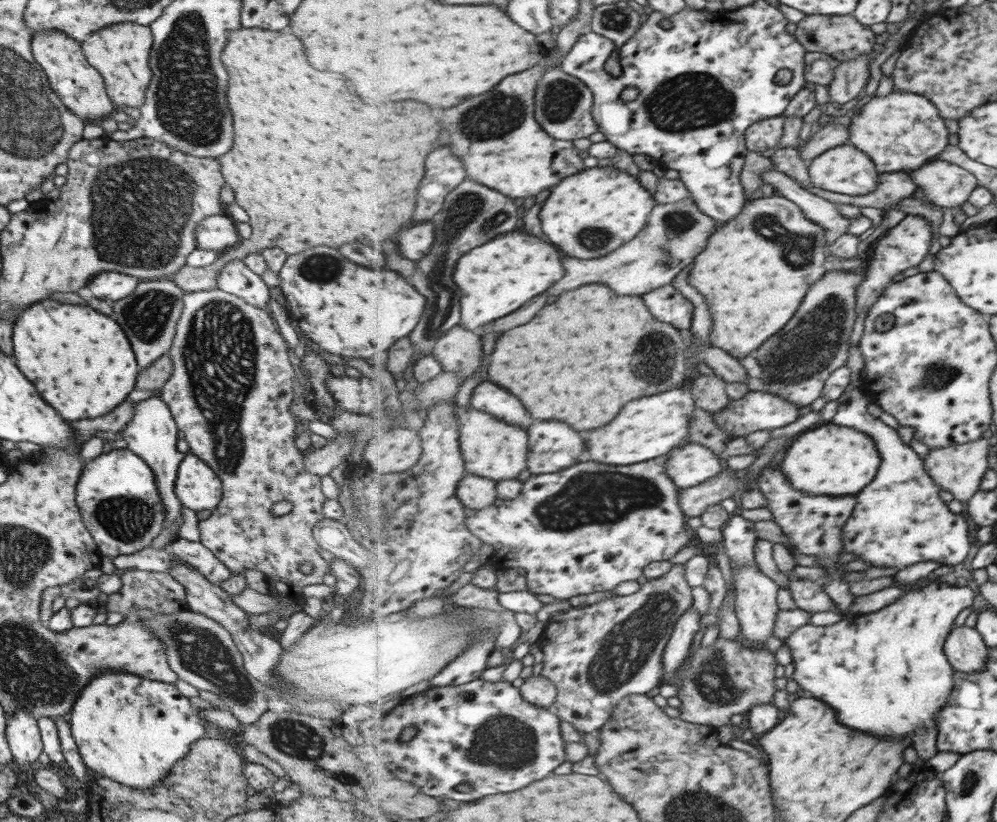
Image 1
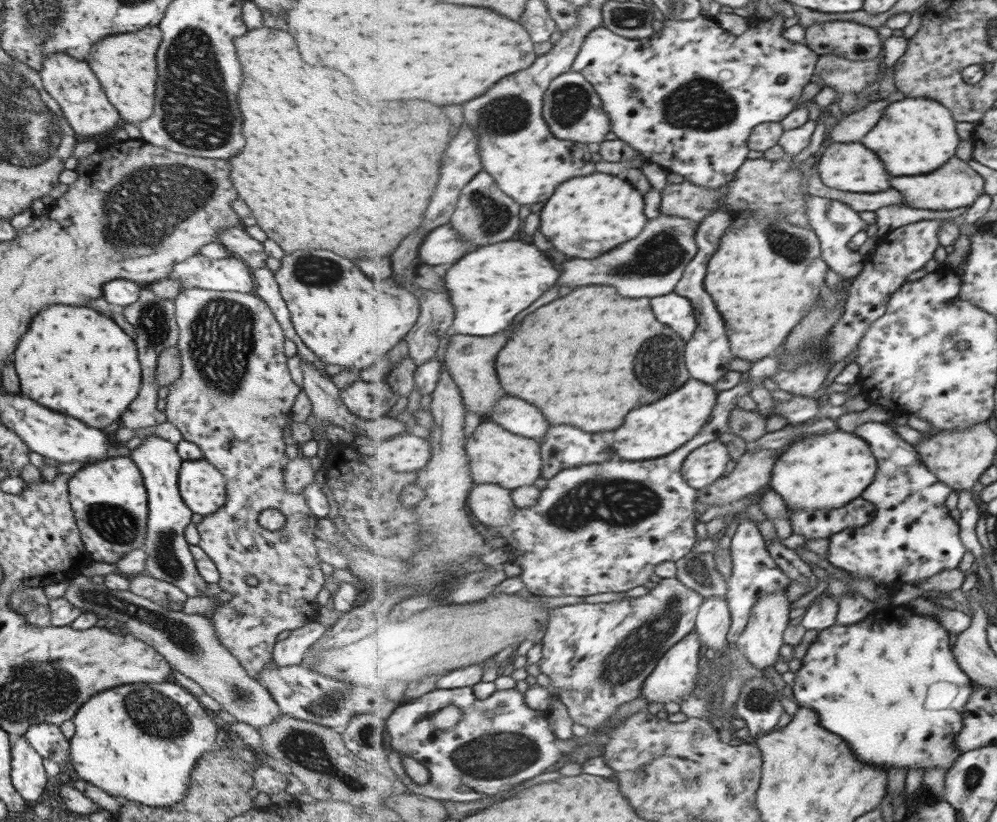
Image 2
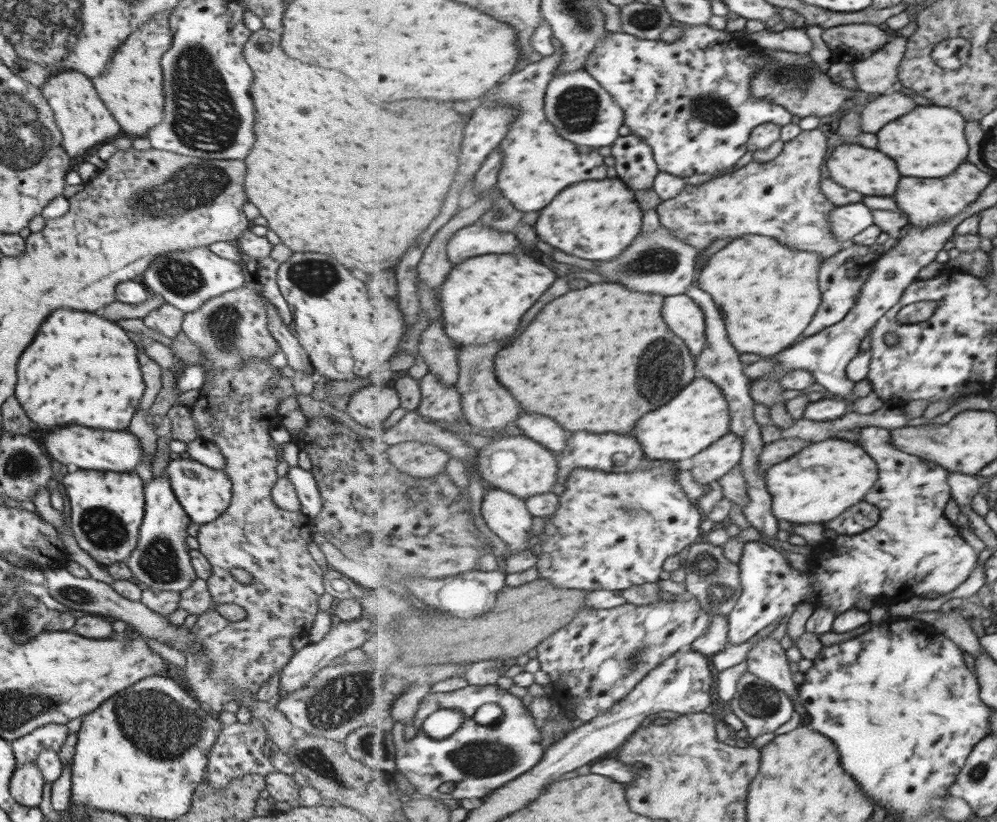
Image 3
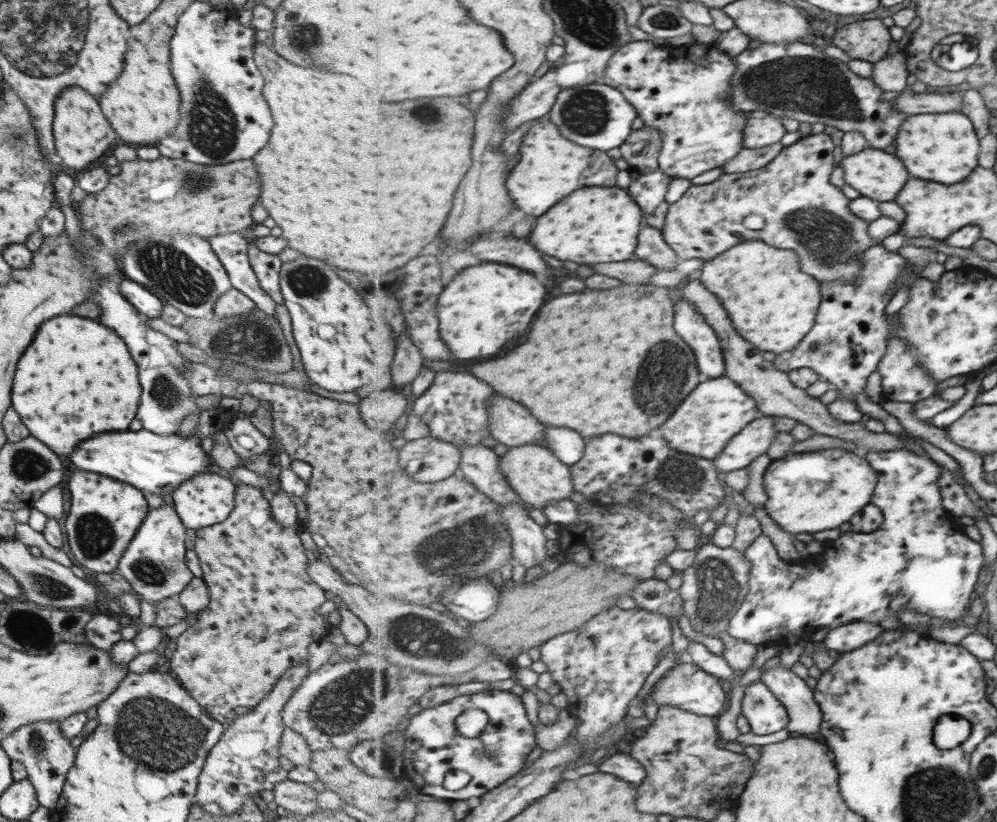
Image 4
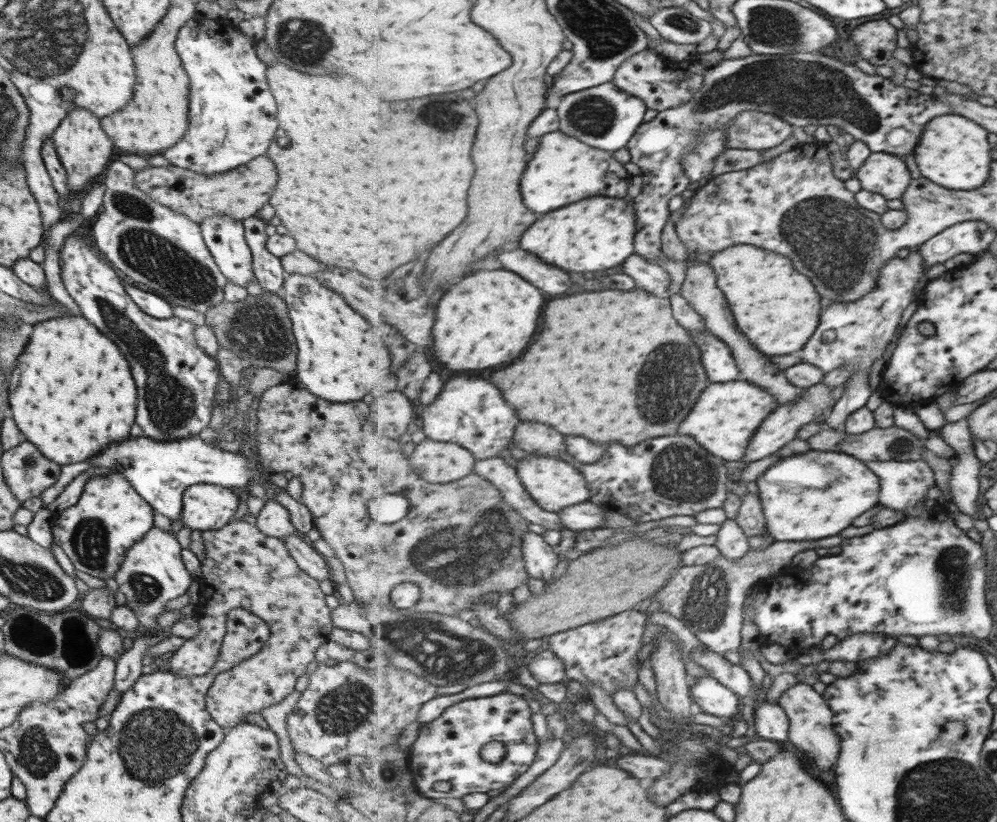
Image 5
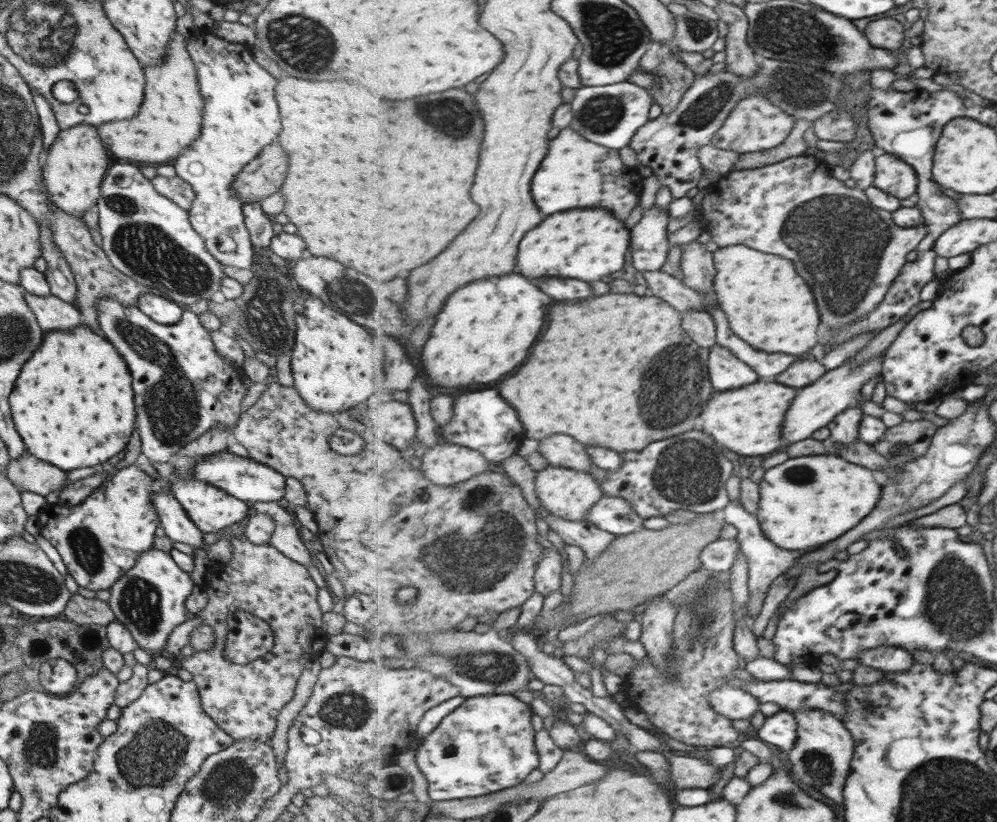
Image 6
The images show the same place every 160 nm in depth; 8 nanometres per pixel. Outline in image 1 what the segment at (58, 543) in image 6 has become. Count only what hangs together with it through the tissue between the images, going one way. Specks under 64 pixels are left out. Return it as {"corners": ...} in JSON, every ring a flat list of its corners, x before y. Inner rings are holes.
{"corners":[[127,448,106,450,87,460,77,479,74,499,100,556,113,558,149,547,164,527,164,508,154,474,141,457]]}

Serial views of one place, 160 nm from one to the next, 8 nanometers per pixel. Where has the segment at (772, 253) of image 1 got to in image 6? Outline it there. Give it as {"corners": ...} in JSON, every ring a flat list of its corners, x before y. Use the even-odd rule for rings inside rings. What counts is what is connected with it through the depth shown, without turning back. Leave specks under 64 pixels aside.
{"corners":[[739,244,719,248,713,252,717,267,714,287,721,300,720,308,723,308,729,316,731,330,741,336,745,342,751,342,755,348,765,352,785,352,785,354,803,354,809,352,813,346,817,346,819,338,817,328,821,324,819,306,815,302,815,296,809,288,809,284,797,274,791,260,785,260,775,254,750,248,748,245]]}

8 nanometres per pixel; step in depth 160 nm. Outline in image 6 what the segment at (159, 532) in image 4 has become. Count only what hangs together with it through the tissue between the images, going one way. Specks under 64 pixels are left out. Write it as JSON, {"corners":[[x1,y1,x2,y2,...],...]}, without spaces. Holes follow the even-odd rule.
{"corners":[[151,547,144,550,135,564,125,571,109,588,109,608,129,631,137,648,145,652,161,652,167,635,181,622,185,622,185,598,193,588,193,580,187,572,179,569,168,552]]}

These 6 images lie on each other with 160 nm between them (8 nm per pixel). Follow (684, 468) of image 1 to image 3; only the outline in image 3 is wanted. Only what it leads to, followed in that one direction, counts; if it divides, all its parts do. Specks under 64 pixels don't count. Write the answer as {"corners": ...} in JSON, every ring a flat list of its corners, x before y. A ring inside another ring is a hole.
{"corners":[[729,432,691,460,693,476,701,484,711,484,739,466,744,452,744,440,738,434]]}

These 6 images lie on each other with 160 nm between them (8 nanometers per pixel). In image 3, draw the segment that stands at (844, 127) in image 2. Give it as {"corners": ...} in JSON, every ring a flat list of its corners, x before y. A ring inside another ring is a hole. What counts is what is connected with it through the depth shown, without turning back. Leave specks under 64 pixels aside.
{"corners":[[899,91,881,94,862,110,862,129,864,132,878,133,892,120,920,106,914,103,909,95]]}

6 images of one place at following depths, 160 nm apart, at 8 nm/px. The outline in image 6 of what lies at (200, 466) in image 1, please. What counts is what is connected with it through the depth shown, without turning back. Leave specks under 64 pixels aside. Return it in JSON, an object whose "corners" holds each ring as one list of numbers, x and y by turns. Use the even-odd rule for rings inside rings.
{"corners":[[173,478,170,483,170,492,176,498,176,502,181,505,187,518,197,527,197,530,204,532,217,532,225,526,241,522,245,518,245,502,227,494,224,490,214,487,211,484,195,479,177,480]]}

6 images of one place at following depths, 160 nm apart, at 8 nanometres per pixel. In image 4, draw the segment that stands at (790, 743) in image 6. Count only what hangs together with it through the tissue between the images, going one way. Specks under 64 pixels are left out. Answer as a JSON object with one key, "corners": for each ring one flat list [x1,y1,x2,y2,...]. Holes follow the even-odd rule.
{"corners":[[762,681,753,682,742,700,742,715,748,720,751,731,759,736,775,734,787,728,790,716,786,706]]}

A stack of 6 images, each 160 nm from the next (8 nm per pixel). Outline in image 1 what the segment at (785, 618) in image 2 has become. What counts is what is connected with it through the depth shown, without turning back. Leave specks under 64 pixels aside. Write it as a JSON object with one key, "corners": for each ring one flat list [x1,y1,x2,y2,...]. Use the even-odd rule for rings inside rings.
{"corners":[[743,567,734,576,734,586,736,586,735,609,742,626,742,636,748,641,764,645,771,634,775,636,774,624,780,611,777,606,779,584,755,567]]}

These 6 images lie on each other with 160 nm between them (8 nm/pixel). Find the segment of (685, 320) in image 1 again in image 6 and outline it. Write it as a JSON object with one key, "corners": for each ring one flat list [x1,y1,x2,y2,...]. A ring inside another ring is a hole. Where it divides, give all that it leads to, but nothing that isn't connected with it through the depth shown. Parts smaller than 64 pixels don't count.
{"corners":[[719,344,710,348,708,367,713,386,721,392,747,387,760,378,755,368]]}

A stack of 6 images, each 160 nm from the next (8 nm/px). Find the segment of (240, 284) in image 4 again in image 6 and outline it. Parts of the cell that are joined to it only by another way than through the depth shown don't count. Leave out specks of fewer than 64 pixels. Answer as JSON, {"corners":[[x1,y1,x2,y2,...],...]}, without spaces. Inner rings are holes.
{"corners":[[194,29,184,42,193,61,198,91,203,99,200,135,185,147,172,162,175,174,189,184,194,192,193,203,187,211,192,230,204,241,205,249,223,266,251,269,252,248,241,211,241,201,232,190,233,180,245,165,267,144,275,141,281,130,278,106,274,97,276,80,252,57,248,44,232,43,208,29]]}

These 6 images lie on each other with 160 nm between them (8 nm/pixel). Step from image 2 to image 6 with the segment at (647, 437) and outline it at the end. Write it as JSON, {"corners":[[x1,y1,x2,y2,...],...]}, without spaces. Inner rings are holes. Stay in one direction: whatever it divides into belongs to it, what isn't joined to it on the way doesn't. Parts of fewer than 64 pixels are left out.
{"corners":[[759,380,747,387,733,389,732,391,716,391,713,400,709,400,709,408,705,408,705,416,701,414,700,428,709,433,719,444,725,446,737,455,743,457,764,456,777,451,783,444,784,432,781,432,785,412,789,410,791,402,795,400,797,390,771,384,767,380]]}

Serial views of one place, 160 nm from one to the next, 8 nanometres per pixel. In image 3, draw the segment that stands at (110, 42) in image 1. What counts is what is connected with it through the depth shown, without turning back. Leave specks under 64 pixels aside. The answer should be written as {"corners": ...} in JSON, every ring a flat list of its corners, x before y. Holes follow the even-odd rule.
{"corners":[[170,10,158,12,128,34,117,46,113,56,110,56,107,70,90,80,97,96,111,112,123,135,145,136,151,126,154,127,163,118,164,93,161,92,159,58,169,48,172,39,168,27,169,15]]}

